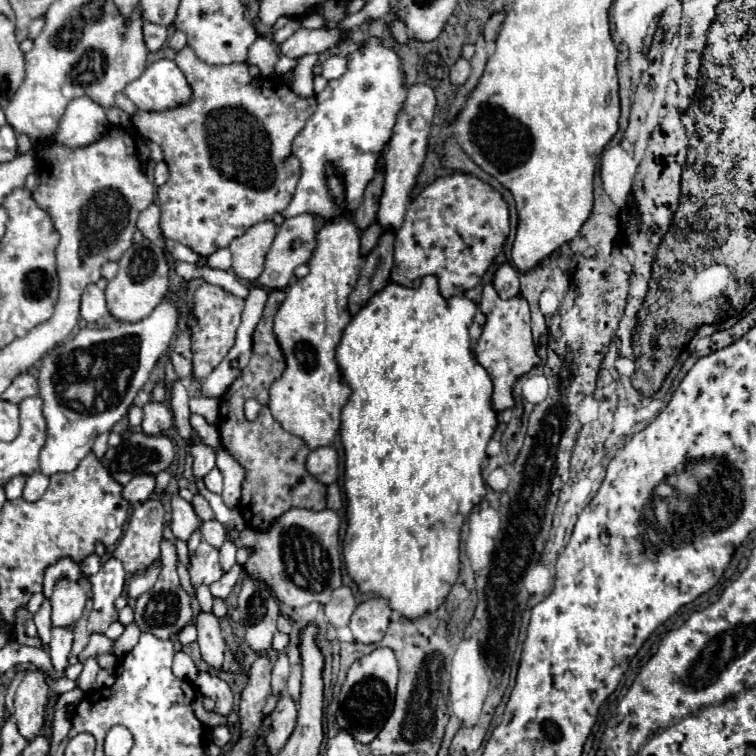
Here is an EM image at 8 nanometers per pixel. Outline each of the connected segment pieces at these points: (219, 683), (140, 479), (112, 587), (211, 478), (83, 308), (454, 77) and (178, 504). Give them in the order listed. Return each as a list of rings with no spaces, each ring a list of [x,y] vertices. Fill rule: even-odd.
[[[200,674],[196,680],[196,686],[204,696],[216,702],[216,708],[214,708],[216,714],[228,716],[232,712],[232,692],[224,680],[212,674]]]
[[[136,476],[124,486],[122,496],[128,502],[144,502],[150,498],[152,490],[154,490],[154,476]]]
[[[110,558],[102,564],[96,576],[88,578],[94,592],[94,606],[90,610],[90,618],[118,618],[114,608],[114,600],[124,592],[126,572],[120,560]]]
[[[214,468],[206,478],[204,478],[204,486],[214,492],[214,494],[222,494],[222,474],[218,468]]]
[[[90,284],[84,294],[82,294],[82,302],[80,302],[80,316],[84,318],[84,322],[94,324],[100,322],[106,316],[106,300],[104,300],[104,292],[96,286]]]
[[[458,58],[456,64],[450,68],[450,82],[454,86],[462,86],[470,76],[470,62],[466,58]]]
[[[178,492],[172,494],[170,504],[172,504],[172,520],[170,520],[172,532],[174,532],[176,538],[188,540],[190,534],[196,530],[198,522],[200,522],[198,516],[196,516],[196,512],[194,512],[194,508],[192,508],[192,504],[186,502],[186,500],[182,500],[178,496]]]

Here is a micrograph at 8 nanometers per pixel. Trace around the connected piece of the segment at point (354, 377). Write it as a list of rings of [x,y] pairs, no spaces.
[[[426,276],[420,288],[404,288],[398,284],[388,284],[380,290],[372,300],[352,318],[346,326],[344,336],[336,350],[336,360],[340,366],[340,376],[346,386],[352,388],[352,394],[341,412],[340,440],[344,446],[344,492],[346,492],[346,518],[348,528],[344,536],[344,564],[348,576],[356,582],[362,594],[376,594],[388,600],[388,606],[400,612],[408,620],[416,620],[424,614],[434,612],[444,604],[450,588],[458,580],[460,572],[460,530],[468,514],[476,504],[480,504],[486,496],[486,484],[482,480],[482,464],[486,458],[486,444],[496,430],[496,412],[490,406],[492,398],[492,380],[482,364],[478,364],[474,348],[484,328],[484,314],[480,308],[468,300],[466,296],[452,296],[450,300],[440,296],[438,280],[434,276]]]

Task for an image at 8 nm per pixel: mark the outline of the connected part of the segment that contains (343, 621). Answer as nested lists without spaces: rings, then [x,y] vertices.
[[[340,586],[332,594],[332,600],[324,606],[324,614],[326,614],[328,622],[336,628],[338,626],[348,626],[350,616],[352,616],[354,610],[356,610],[356,602],[354,602],[354,596],[352,596],[348,586]]]

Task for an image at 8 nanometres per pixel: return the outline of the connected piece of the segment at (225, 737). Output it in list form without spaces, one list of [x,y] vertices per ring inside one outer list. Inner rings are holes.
[[[216,726],[216,728],[212,728],[212,742],[216,744],[216,746],[226,746],[228,742],[230,742],[230,738],[232,738],[232,734],[230,734],[230,730],[226,728],[226,726]]]

